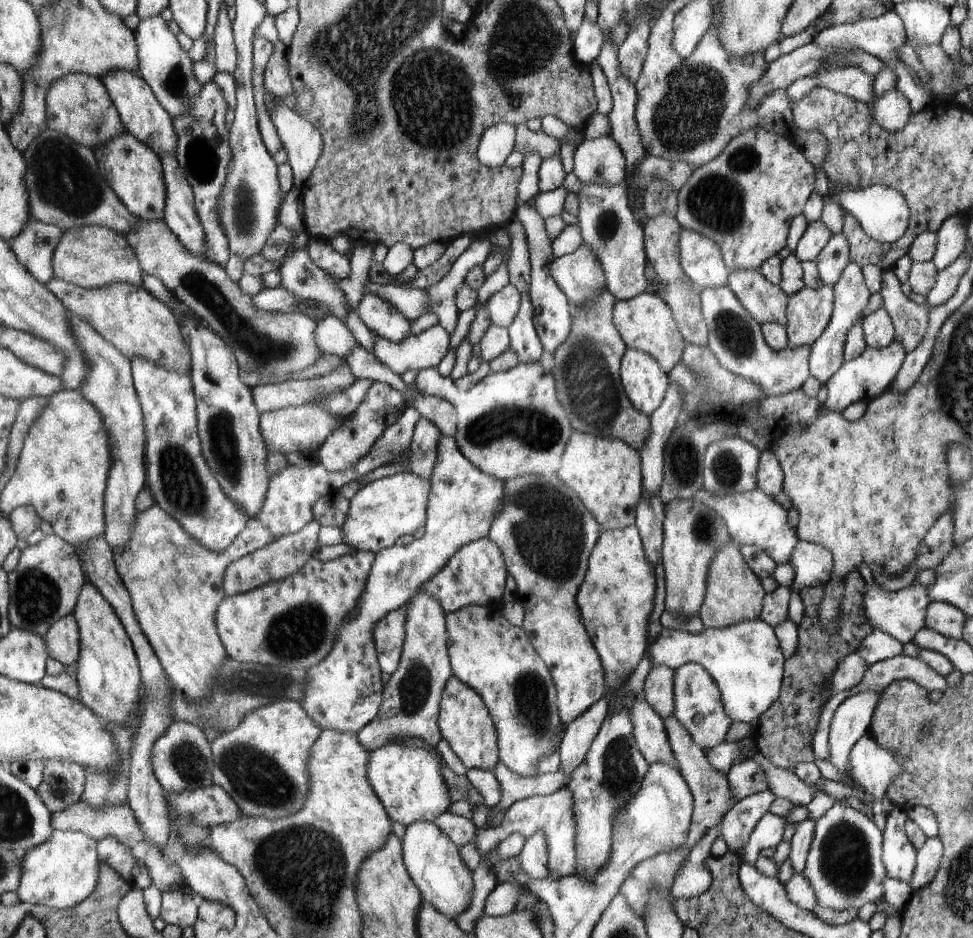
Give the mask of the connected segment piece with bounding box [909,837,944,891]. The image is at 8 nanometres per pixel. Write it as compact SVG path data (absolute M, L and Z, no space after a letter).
M928 838L924 846L918 850L916 870L910 880L909 886L914 891L926 888L928 884L931 884L940 869L943 856L944 850L940 838Z

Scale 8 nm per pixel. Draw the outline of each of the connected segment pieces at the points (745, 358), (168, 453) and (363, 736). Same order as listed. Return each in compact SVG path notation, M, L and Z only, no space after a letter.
M704 288L701 308L710 333L707 348L710 348L712 354L718 358L722 368L732 372L734 376L740 376L756 384L764 392L764 396L768 396L772 401L779 400L788 392L803 388L811 376L810 346L786 349L782 353L774 352L762 336L761 325L744 309L730 288Z
M134 356L130 360L133 386L142 408L145 424L145 468L146 487L151 491L162 510L166 510L174 520L184 526L184 530L196 538L202 546L206 546L212 552L222 552L230 546L230 542L242 532L249 517L242 508L238 508L226 492L222 492L222 486L218 478L212 474L212 468L208 468L208 462L202 456L202 440L198 433L198 416L196 416L196 398L192 391L189 376L164 370L140 356Z
M417 592L408 600L404 632L402 658L396 672L390 676L390 682L383 686L380 711L357 735L360 744L370 751L410 736L424 740L424 744L432 748L437 748L442 740L437 722L438 710L444 686L453 673L447 650L445 612L430 594Z

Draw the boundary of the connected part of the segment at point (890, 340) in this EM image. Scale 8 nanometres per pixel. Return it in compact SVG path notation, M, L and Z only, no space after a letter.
M884 308L876 310L862 320L867 348L886 348L895 342L895 329Z

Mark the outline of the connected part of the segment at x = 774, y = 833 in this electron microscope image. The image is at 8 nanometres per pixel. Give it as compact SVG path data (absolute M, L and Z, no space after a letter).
M768 812L764 816L754 832L750 836L748 843L744 846L742 850L741 862L746 862L746 864L754 864L758 854L764 849L777 847L783 842L784 831L788 822L784 820L782 816L777 816Z

